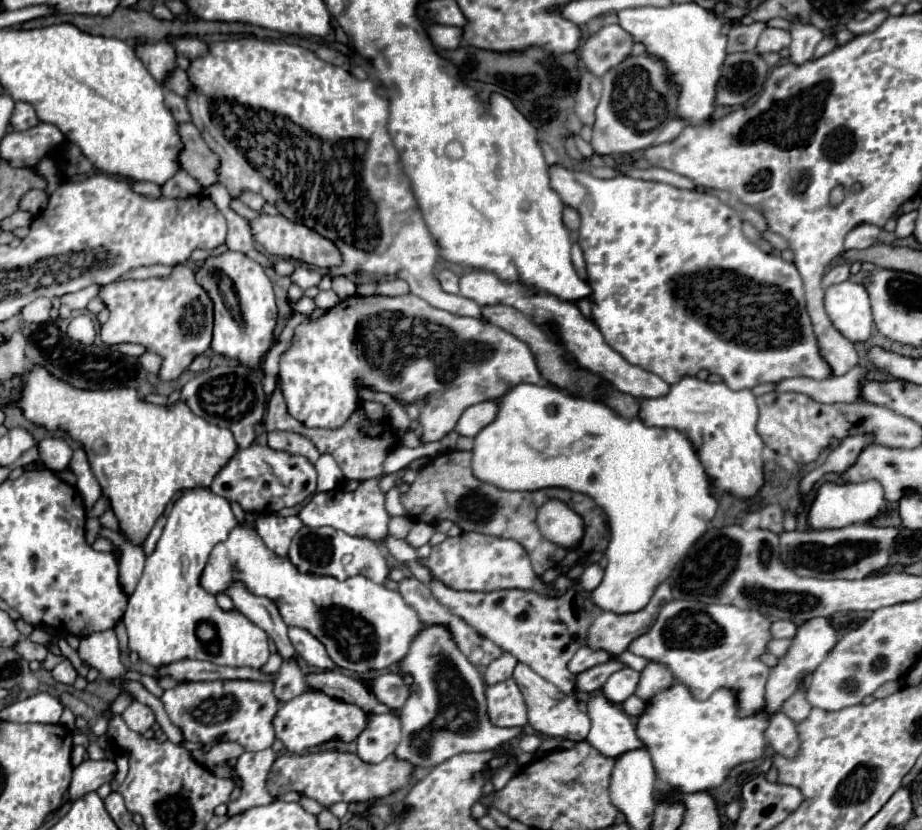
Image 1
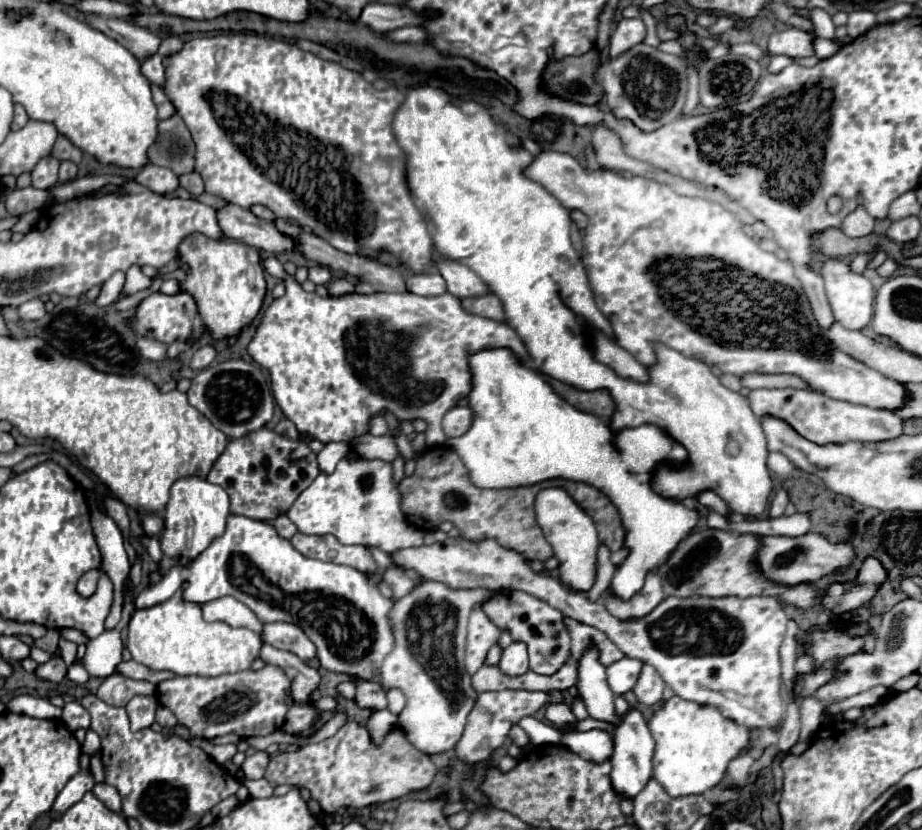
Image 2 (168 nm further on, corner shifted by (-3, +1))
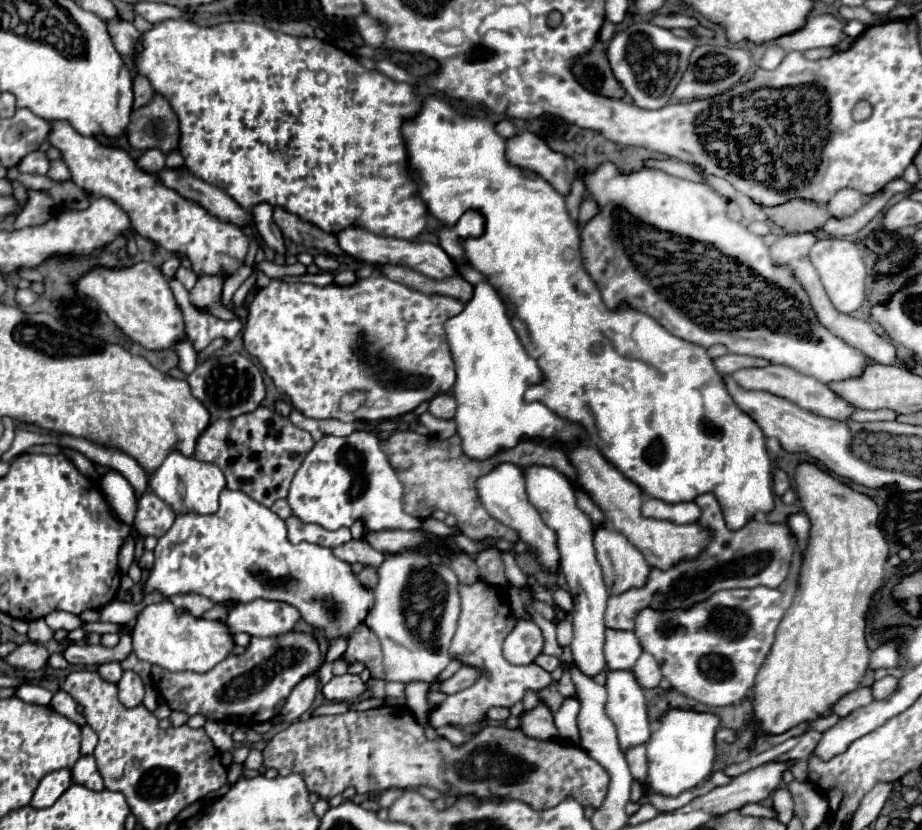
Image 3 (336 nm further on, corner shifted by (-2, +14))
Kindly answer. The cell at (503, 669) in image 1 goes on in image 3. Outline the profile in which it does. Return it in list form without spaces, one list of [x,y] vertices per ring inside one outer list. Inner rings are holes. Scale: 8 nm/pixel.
[[[509,588],[509,606],[515,618],[515,628],[509,632],[503,644],[503,656],[511,664],[531,664],[533,658],[543,650],[543,636],[535,622],[525,620],[523,600],[517,588]]]

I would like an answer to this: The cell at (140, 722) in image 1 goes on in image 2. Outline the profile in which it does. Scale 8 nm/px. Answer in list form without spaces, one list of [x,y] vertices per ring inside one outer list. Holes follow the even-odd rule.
[[[136,695],[128,701],[126,711],[130,717],[130,727],[134,731],[140,731],[144,727],[150,727],[154,723],[154,713],[156,713],[158,701],[152,695]]]

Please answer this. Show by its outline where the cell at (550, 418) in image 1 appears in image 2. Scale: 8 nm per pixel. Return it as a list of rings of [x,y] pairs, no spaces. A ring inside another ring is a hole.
[[[480,349],[478,353],[468,355],[468,367],[472,373],[472,389],[468,393],[472,425],[462,437],[448,439],[446,445],[462,457],[470,473],[470,481],[484,489],[504,489],[518,485],[534,485],[546,479],[560,477],[594,485],[596,489],[606,493],[622,515],[622,523],[626,529],[624,545],[630,547],[630,555],[616,569],[616,575],[612,579],[612,591],[620,599],[630,599],[634,593],[642,589],[646,573],[662,565],[676,549],[680,539],[686,537],[700,521],[700,513],[696,509],[688,509],[680,501],[664,499],[656,495],[650,487],[650,477],[656,469],[656,463],[666,461],[674,467],[682,465],[686,461],[684,447],[654,425],[624,429],[612,441],[612,431],[608,423],[568,405],[562,397],[554,393],[554,389],[550,389],[550,385],[540,377],[540,373],[526,367],[526,363],[522,363],[512,349]]]

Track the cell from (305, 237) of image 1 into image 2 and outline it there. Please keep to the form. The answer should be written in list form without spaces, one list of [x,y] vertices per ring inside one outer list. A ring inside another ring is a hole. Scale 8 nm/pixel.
[[[226,203],[224,207],[216,209],[218,225],[222,225],[222,233],[228,239],[242,241],[256,249],[268,253],[282,253],[292,251],[292,239],[282,235],[272,221],[258,219],[252,211],[242,209],[238,205]]]

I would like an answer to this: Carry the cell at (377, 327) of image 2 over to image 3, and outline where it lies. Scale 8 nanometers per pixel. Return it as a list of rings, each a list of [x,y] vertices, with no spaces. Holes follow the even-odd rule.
[[[373,272],[371,278],[357,280],[349,286],[329,284],[323,288],[303,282],[273,280],[267,288],[257,292],[249,306],[243,344],[245,350],[263,364],[277,390],[285,394],[293,408],[303,412],[307,418],[379,422],[385,418],[385,398],[437,396],[447,392],[447,386],[455,384],[457,374],[443,324],[463,312],[463,308],[465,304],[459,300],[439,294],[423,294],[389,280],[379,272]],[[355,392],[363,394],[359,408],[355,408],[355,412],[345,412],[341,408],[341,400]]]

